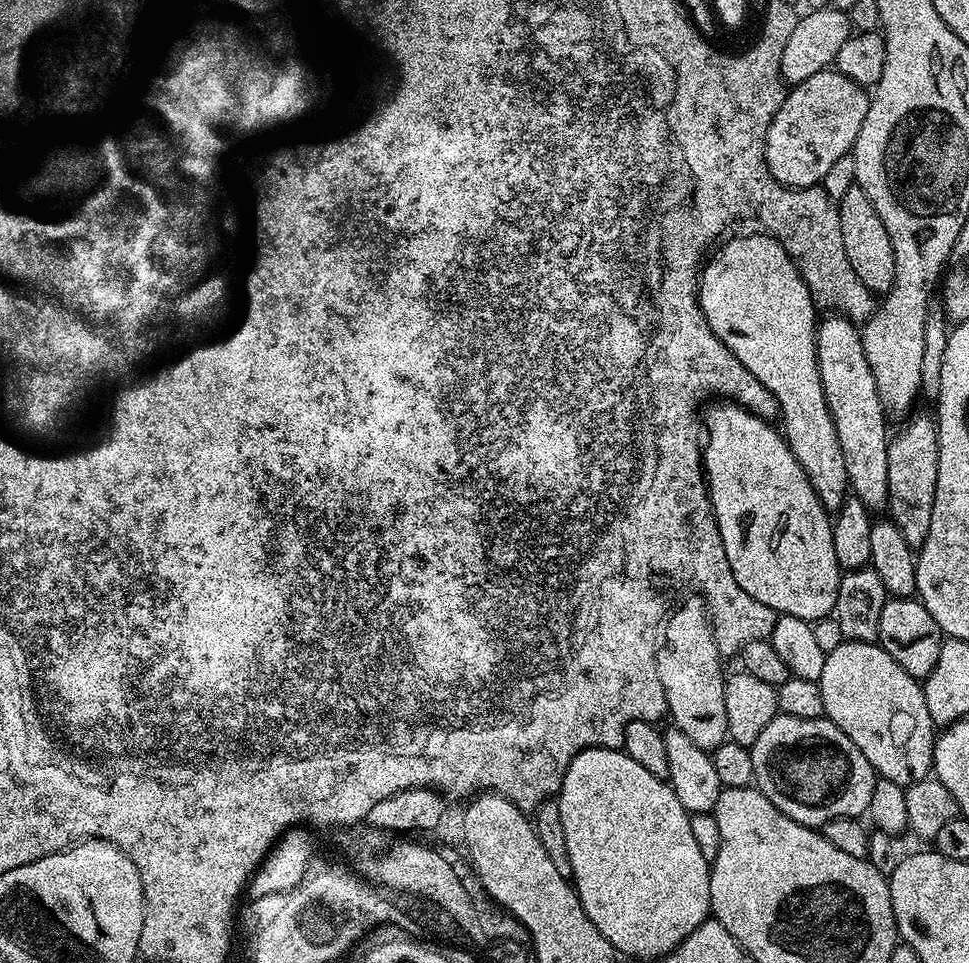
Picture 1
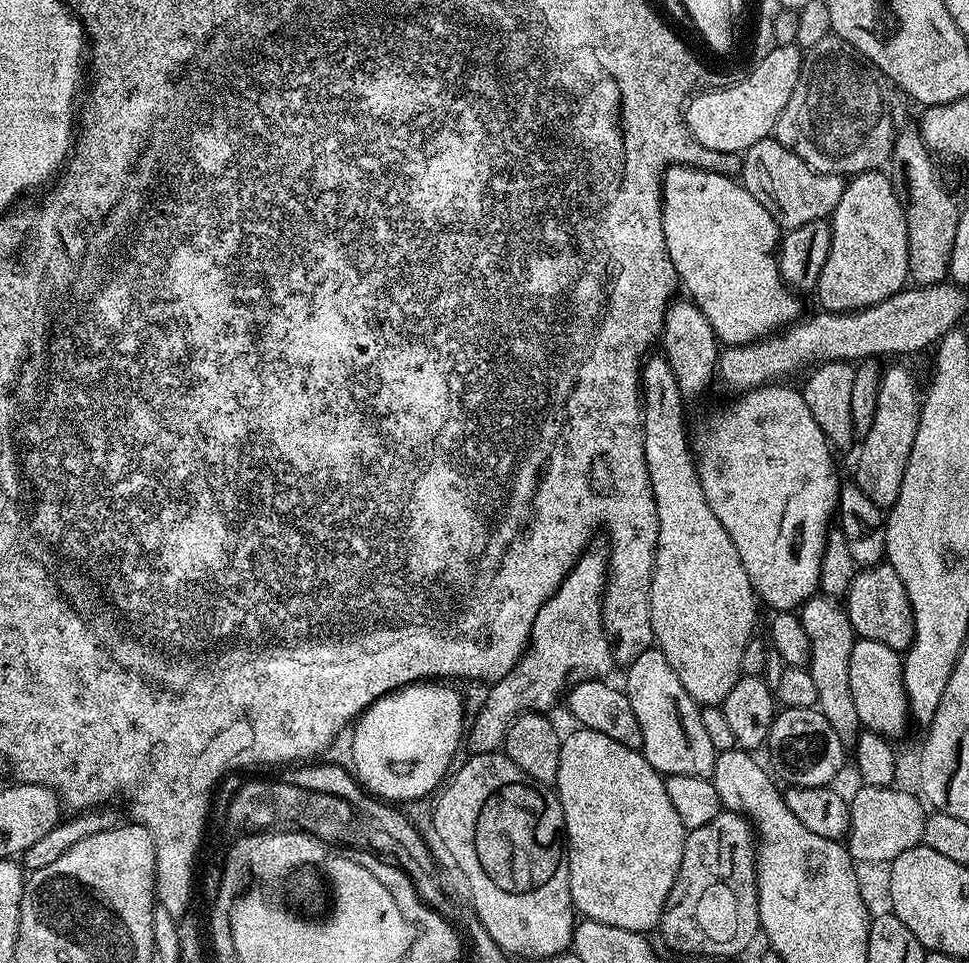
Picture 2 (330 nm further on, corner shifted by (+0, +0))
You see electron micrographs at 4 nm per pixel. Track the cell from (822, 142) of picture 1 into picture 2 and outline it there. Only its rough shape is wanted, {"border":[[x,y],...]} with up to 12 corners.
{"border":[[782,142],[743,153],[742,183],[781,229],[831,217],[842,176]]}

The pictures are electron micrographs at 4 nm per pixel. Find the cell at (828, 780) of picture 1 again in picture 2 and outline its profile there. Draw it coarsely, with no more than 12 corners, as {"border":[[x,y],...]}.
{"border":[[816,708],[777,711],[770,772],[793,788],[833,783],[846,745]]}

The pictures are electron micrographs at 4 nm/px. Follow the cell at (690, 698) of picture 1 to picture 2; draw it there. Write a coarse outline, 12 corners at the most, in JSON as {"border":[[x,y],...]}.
{"border":[[668,357],[640,370],[655,647],[723,705],[756,591],[706,502]]}

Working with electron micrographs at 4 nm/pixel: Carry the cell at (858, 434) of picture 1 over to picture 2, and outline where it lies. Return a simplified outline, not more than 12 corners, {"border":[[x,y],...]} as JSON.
{"border":[[853,175],[814,289],[856,312],[909,283],[891,175]]}

